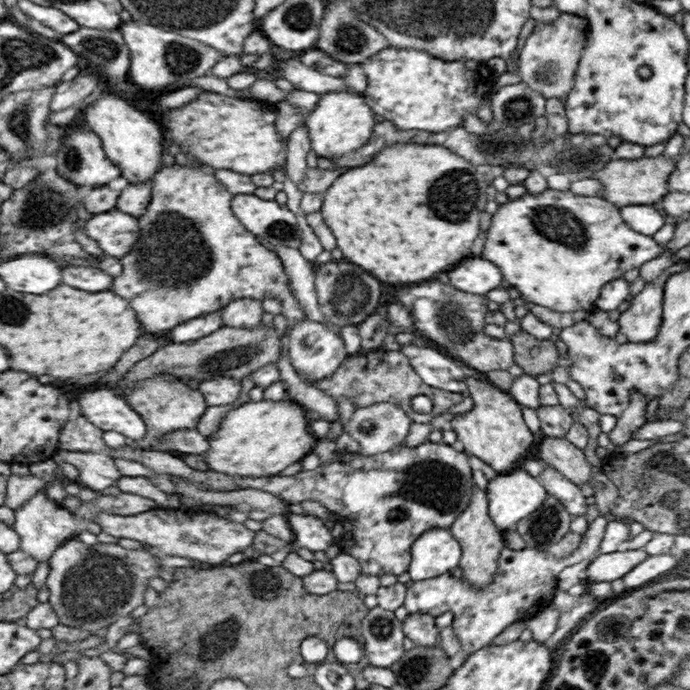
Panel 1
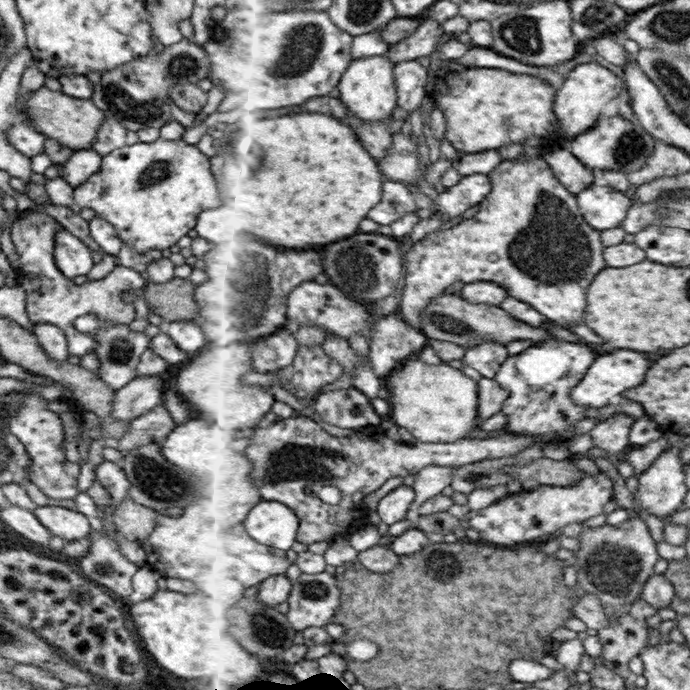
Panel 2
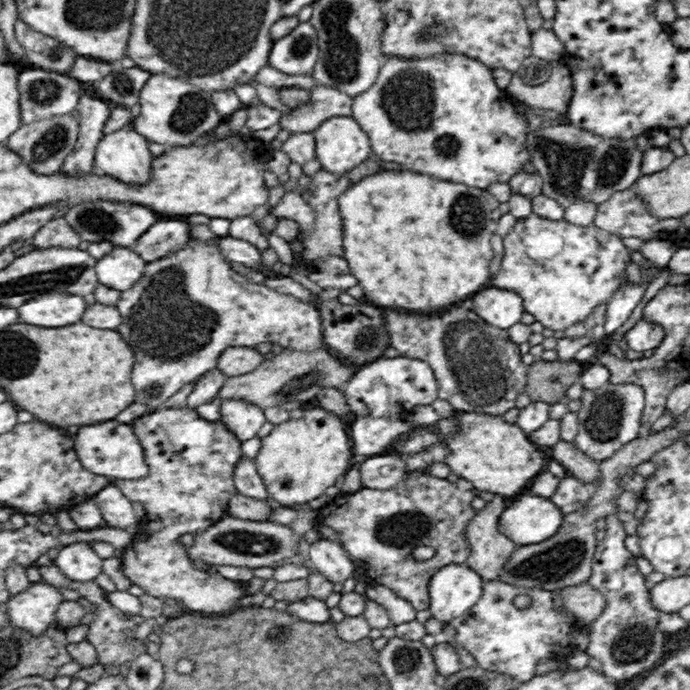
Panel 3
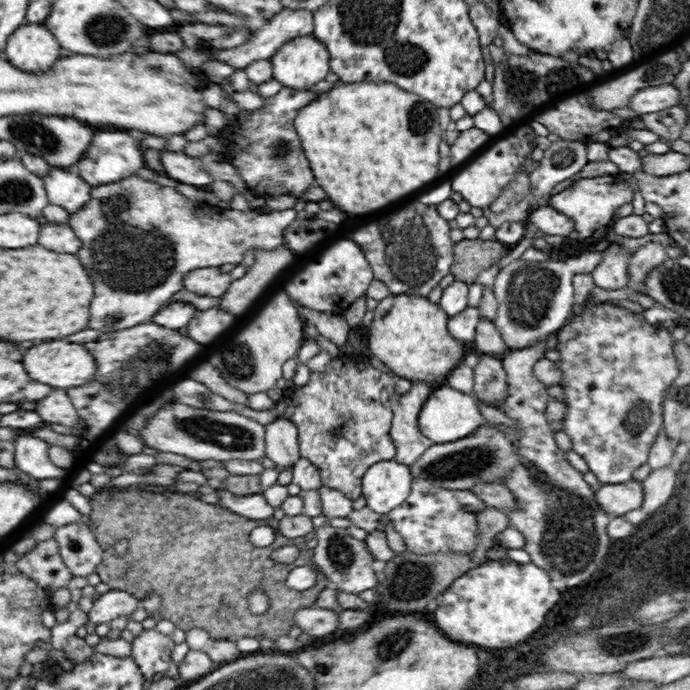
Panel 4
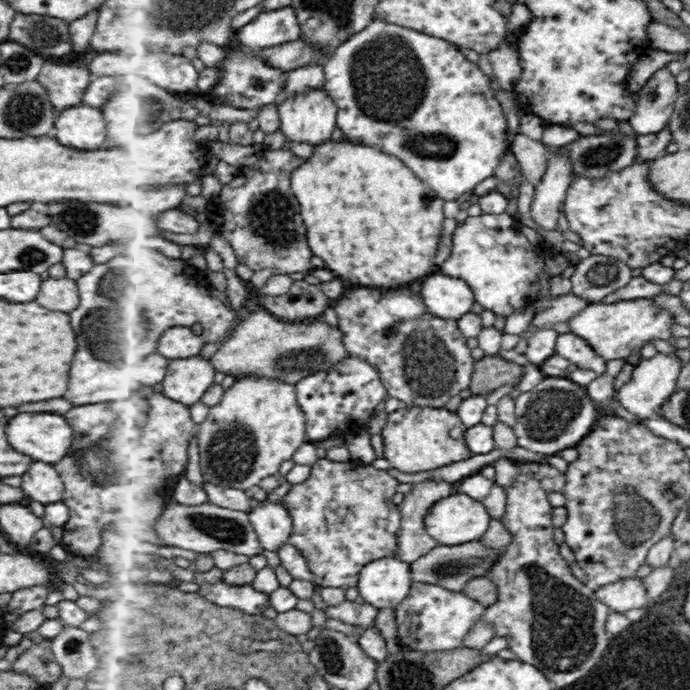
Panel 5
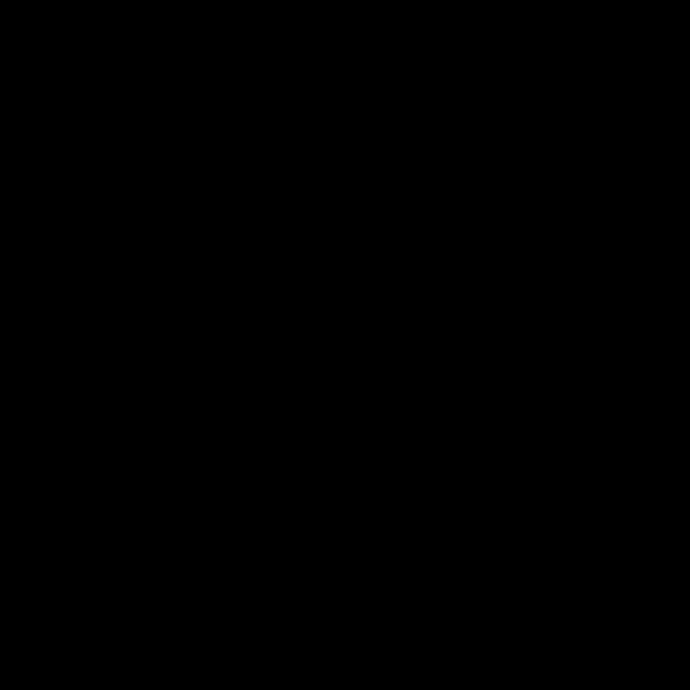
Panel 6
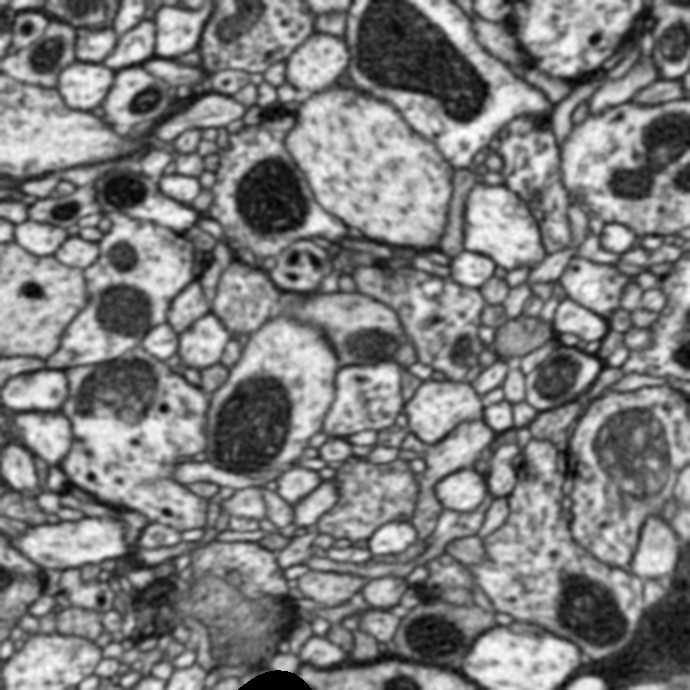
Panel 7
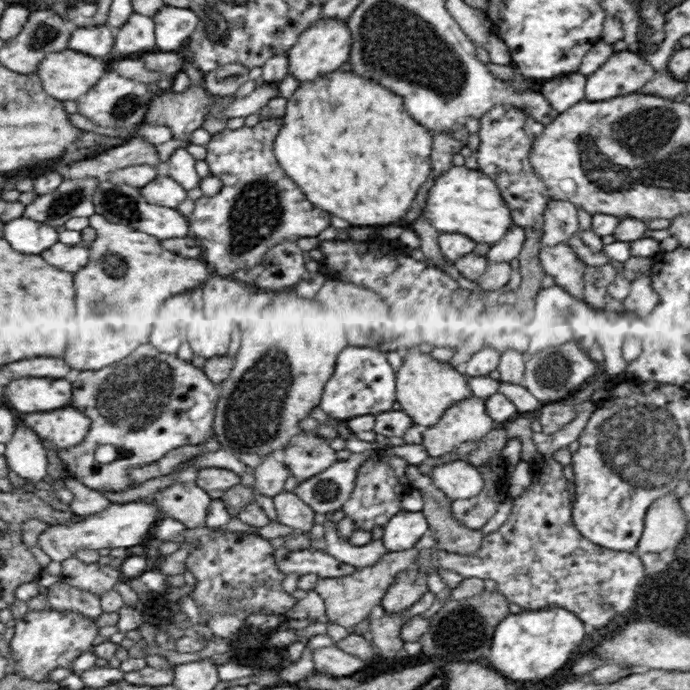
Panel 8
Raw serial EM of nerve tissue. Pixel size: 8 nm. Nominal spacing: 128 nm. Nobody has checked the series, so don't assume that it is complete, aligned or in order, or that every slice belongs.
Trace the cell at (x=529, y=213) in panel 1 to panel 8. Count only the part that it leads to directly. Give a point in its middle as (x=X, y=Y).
(x=464, y=201)

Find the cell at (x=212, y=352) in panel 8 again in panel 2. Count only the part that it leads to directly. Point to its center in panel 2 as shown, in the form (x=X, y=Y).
(x=487, y=358)

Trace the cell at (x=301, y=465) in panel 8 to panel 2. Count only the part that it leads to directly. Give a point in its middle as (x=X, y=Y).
(x=392, y=509)

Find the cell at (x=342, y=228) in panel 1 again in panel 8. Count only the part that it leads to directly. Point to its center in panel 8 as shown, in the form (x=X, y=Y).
(x=347, y=142)

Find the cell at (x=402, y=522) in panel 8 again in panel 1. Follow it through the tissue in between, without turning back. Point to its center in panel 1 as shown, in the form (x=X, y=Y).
(x=434, y=552)

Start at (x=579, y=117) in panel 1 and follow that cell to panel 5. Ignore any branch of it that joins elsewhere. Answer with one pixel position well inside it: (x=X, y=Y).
(x=575, y=52)

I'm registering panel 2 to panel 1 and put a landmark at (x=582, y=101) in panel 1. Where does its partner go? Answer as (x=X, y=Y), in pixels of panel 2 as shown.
(x=129, y=50)

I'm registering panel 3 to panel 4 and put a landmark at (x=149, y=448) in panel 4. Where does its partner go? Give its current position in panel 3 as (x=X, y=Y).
(x=208, y=567)

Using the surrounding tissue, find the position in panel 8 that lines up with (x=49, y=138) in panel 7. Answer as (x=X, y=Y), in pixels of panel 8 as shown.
(x=37, y=135)

